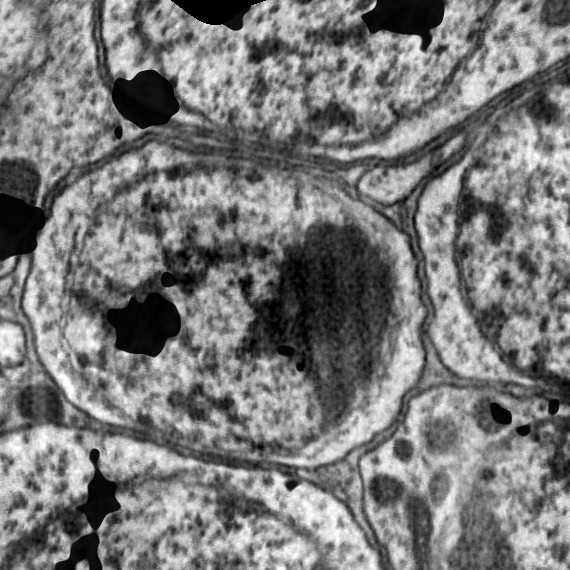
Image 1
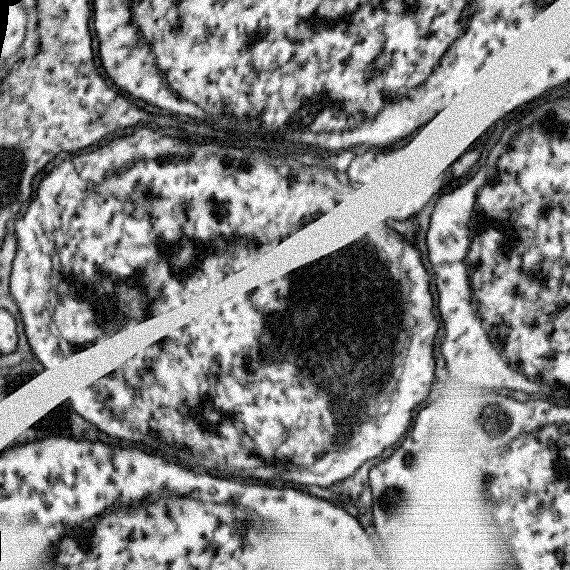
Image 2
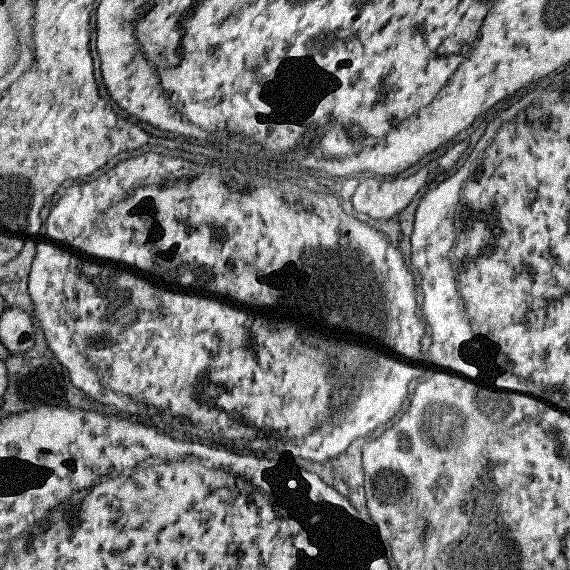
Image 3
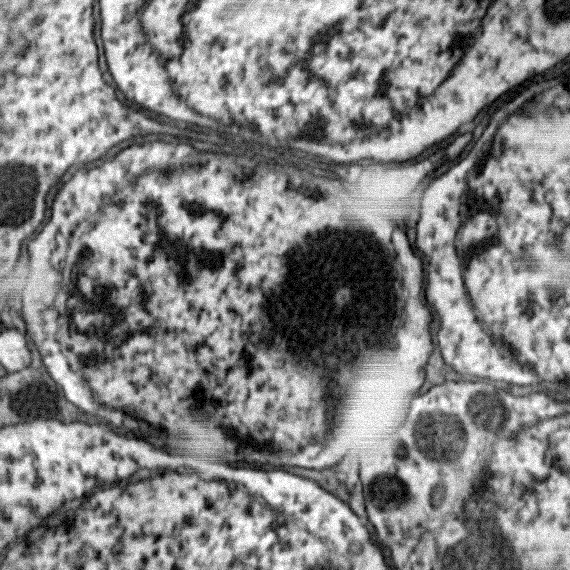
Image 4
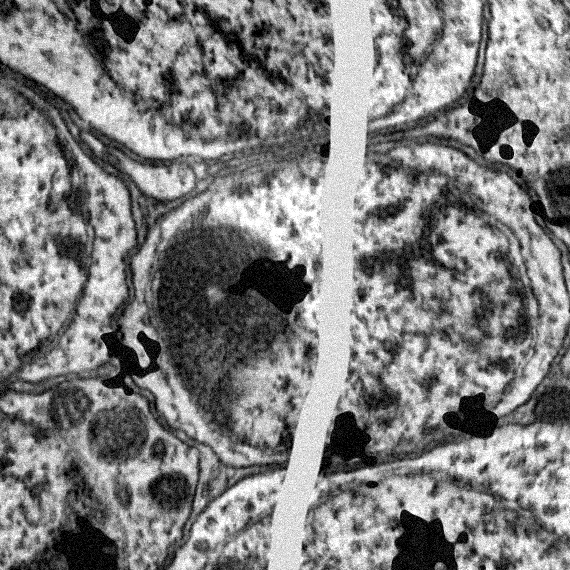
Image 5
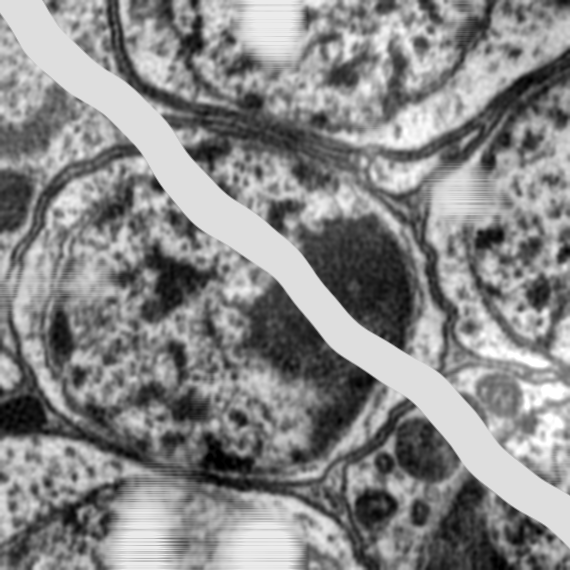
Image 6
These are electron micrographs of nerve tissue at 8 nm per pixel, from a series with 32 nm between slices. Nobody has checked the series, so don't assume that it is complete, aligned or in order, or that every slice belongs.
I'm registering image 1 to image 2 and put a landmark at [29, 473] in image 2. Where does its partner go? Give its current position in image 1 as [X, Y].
[17, 457]

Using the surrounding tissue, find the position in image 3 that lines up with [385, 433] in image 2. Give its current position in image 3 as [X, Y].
[379, 407]

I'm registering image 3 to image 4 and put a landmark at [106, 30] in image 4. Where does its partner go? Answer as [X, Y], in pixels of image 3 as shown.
[102, 42]

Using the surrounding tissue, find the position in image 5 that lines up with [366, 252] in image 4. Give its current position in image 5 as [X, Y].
[189, 250]

